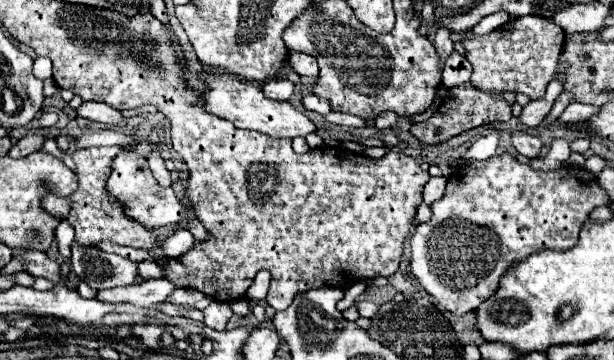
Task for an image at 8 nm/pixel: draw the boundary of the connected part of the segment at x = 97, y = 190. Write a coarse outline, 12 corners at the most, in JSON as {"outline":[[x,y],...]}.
{"outline":[[122,146],[72,154],[78,190],[68,222],[76,240],[152,248],[156,236],[132,224],[104,180]]}

